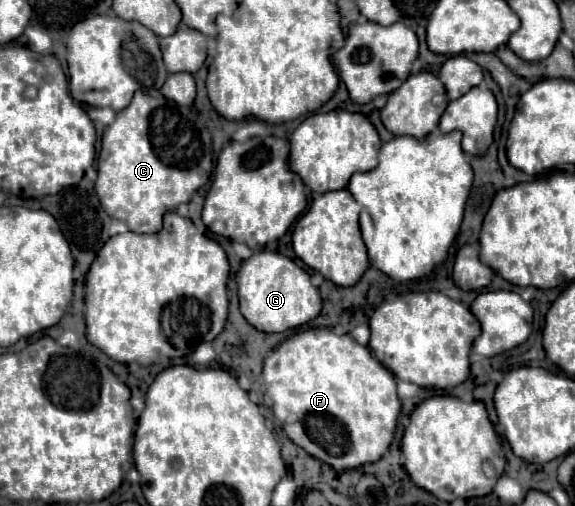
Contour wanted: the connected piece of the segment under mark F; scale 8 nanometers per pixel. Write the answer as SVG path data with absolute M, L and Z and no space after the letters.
M329 327L305 329L285 339L263 363L263 381L273 401L273 415L281 423L285 435L315 459L345 471L377 461L393 439L401 403L391 371L387 371L367 347L355 343L349 335L335 335Z

